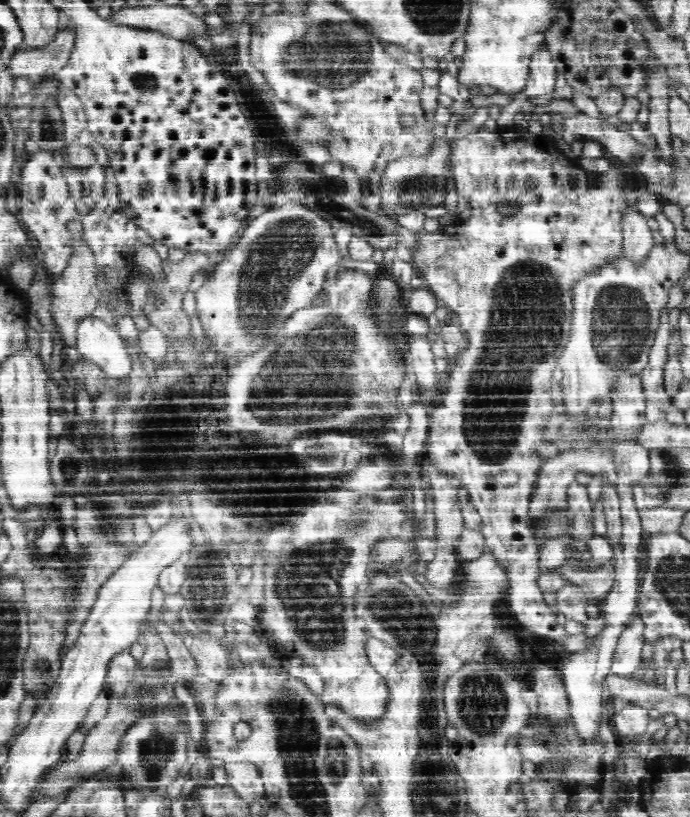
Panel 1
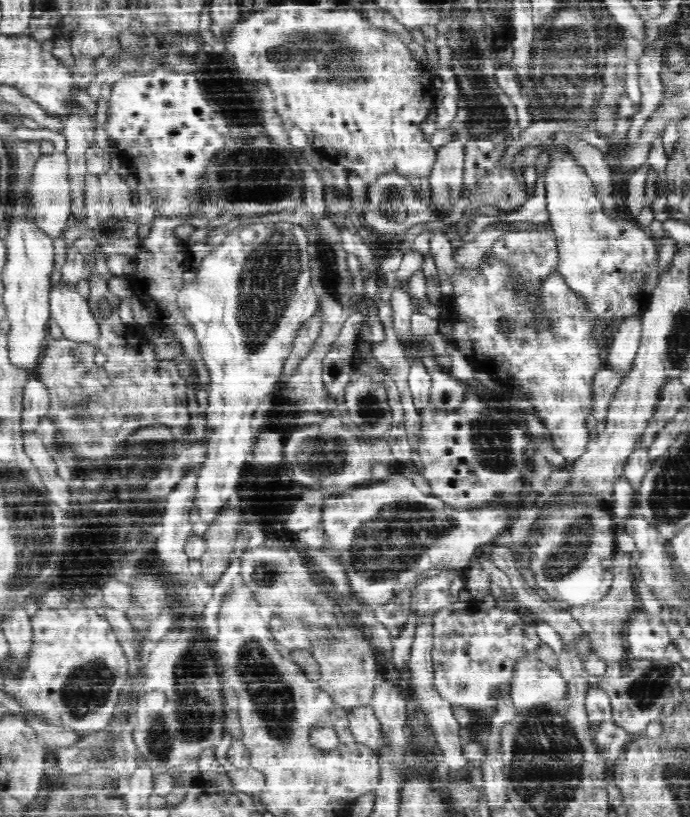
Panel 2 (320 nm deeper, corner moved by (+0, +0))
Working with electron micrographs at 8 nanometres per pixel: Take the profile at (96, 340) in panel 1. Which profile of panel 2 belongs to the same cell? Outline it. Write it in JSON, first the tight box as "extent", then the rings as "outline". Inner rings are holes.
{"extent":[49,282,101,345],"outline":[[[61,282],[51,289],[49,296],[51,319],[63,331],[63,338],[84,345],[97,344],[101,327],[87,300],[75,288]]]}

